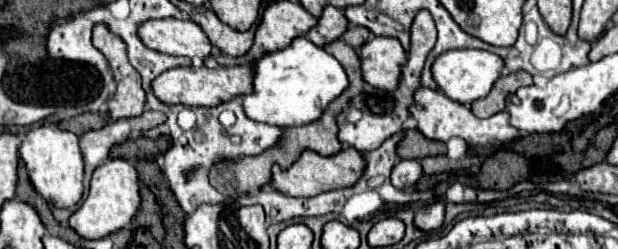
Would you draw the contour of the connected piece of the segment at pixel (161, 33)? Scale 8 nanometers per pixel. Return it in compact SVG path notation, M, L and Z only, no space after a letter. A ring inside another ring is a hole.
M164 18L164 20L148 20L138 28L140 40L156 52L172 54L172 56L198 56L200 60L208 60L212 56L212 44L202 28L190 18Z

